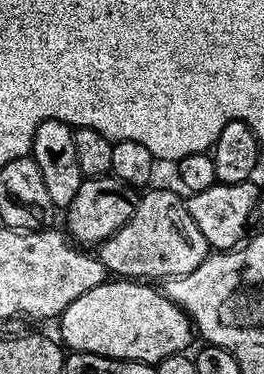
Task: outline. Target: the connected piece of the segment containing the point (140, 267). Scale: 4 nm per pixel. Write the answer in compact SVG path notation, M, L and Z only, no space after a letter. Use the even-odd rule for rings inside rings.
M172 188L144 191L144 196L142 193L138 197L135 213L129 222L125 222L125 226L121 226L121 230L117 230L117 234L113 234L105 243L98 245L99 261L107 267L112 277L159 282L164 278L189 274L197 270L201 262L205 262L209 254L205 234L197 230L197 222L193 222L193 214L189 214L186 199Z

